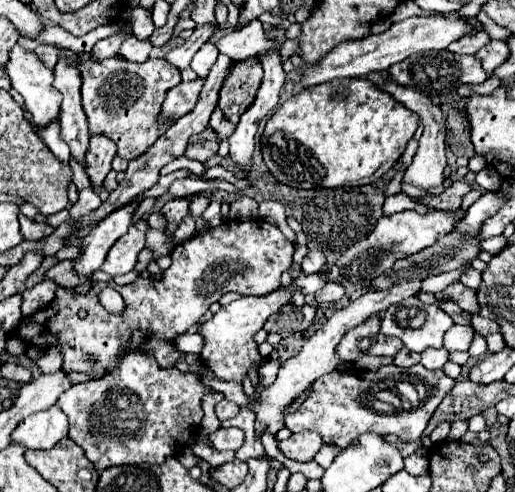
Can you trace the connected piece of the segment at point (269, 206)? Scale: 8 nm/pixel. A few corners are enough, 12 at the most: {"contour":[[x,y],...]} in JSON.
{"contour":[[262,201],[260,217],[278,225],[295,246],[296,234],[286,223],[280,201]]}

